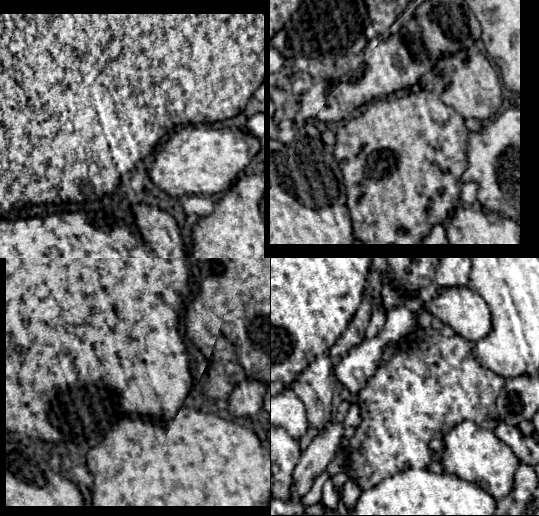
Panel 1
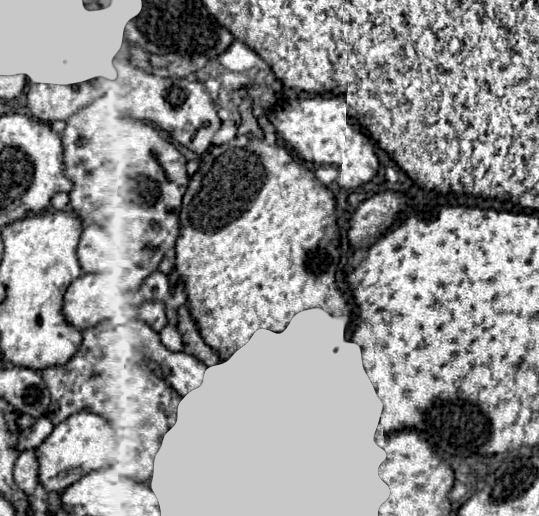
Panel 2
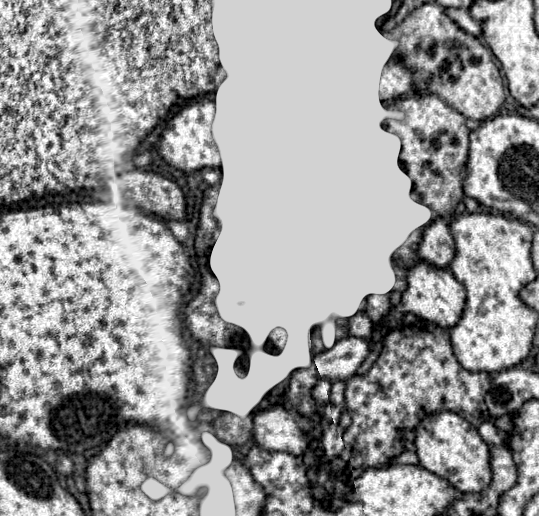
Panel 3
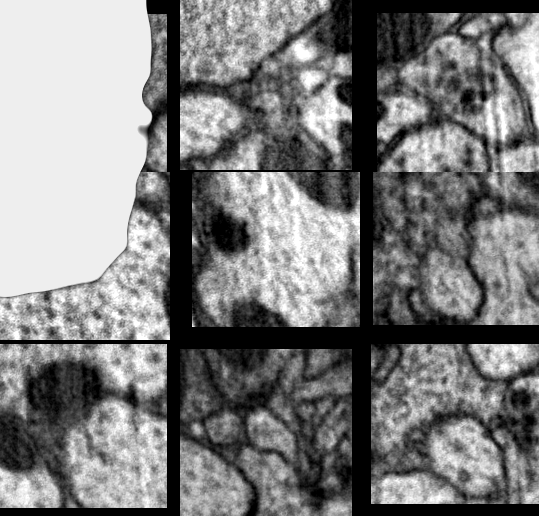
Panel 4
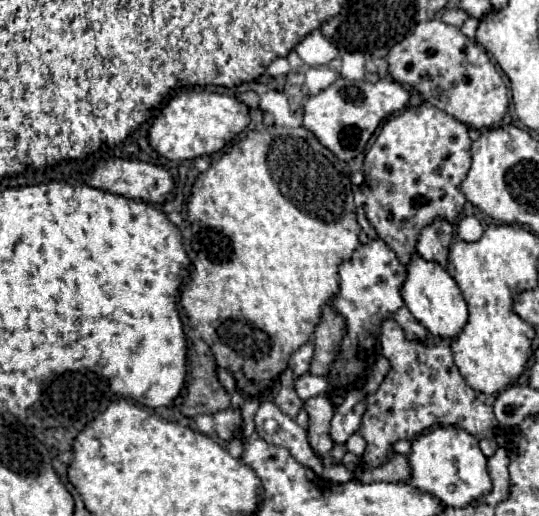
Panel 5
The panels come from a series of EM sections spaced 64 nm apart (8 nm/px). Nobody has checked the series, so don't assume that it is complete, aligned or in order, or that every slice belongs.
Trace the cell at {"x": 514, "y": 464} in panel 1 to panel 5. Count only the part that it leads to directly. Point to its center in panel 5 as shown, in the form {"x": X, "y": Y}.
{"x": 446, "y": 462}

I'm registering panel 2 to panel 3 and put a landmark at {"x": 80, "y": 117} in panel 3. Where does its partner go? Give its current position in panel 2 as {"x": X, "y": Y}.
{"x": 465, "y": 120}

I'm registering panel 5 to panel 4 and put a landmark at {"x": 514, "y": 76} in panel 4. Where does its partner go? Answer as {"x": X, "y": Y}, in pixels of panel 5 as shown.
{"x": 497, "y": 64}

